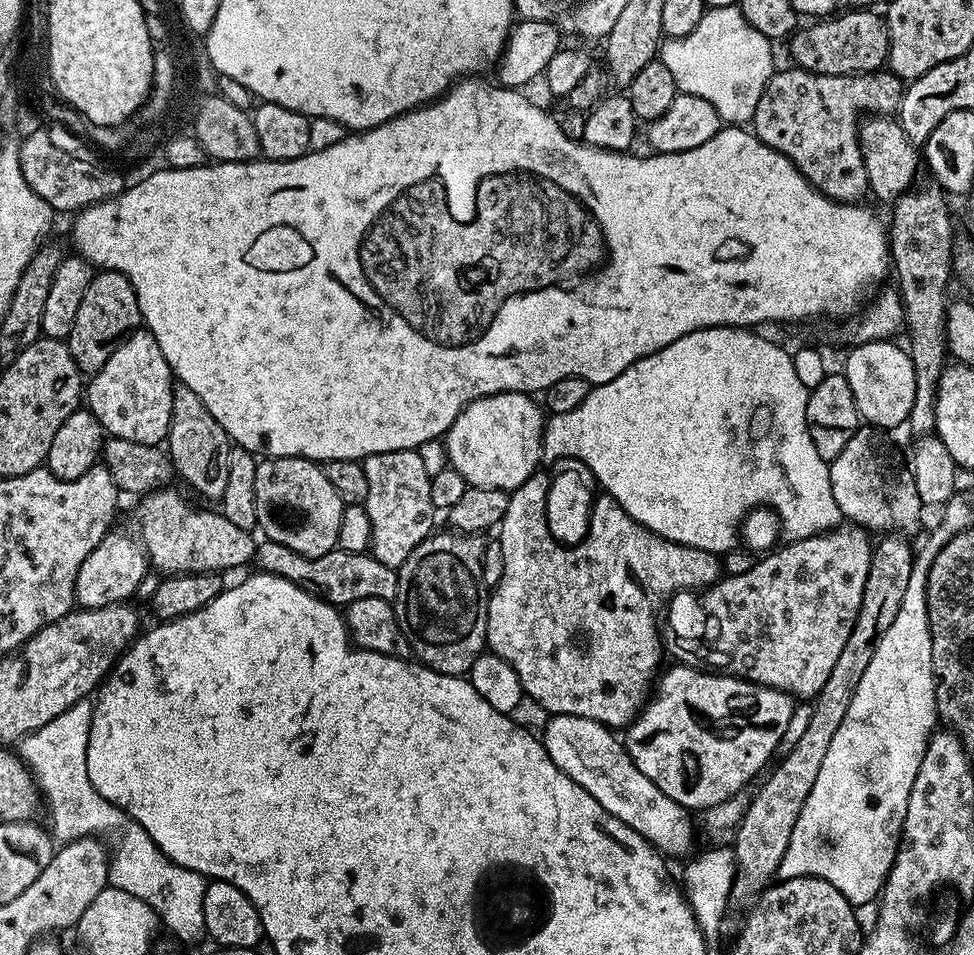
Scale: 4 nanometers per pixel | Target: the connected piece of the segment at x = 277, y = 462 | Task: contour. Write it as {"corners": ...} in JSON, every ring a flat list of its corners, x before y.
{"corners":[[274,456,264,458,257,463,256,477,254,478,254,498,256,499,256,509,258,510,258,518,256,523,259,531,264,531,263,535,267,539,274,542,282,542,282,546,290,546,290,550,294,550,303,556,321,556,327,552,333,551,338,545,338,525,342,523,342,514,344,513,345,504,342,498,338,498,338,490,334,490,334,486,330,486,330,478,326,478,323,467,315,460,307,460,304,456]]}

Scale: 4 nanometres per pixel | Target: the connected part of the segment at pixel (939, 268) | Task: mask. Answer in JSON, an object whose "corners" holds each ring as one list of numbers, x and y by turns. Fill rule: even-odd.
{"corners":[[927,182,920,189,917,187,915,190,909,190,902,196,895,197,894,203,891,205,892,208,892,224,890,220,890,264,894,269,896,267,896,280,898,285,898,291,900,294,900,303,904,305,904,323,906,325,906,333,908,332,908,344,906,343,906,351,910,362,913,363,914,368,914,404,910,408,909,416,907,418,907,427,912,427,916,431,917,437,926,436,935,433,936,430,936,391,938,390,938,378,944,373,946,367,946,357,949,355,948,351,948,334,946,331,946,299,944,295,948,292,948,276,953,275,954,269,952,267,952,257,954,255,954,243,952,244,952,220,948,214,948,204,946,199,946,193,939,184,935,182]]}

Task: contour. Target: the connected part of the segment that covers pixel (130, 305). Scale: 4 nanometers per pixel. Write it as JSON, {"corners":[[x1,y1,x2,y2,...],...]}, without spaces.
{"corners":[[97,271,92,277,90,286,86,286,86,294,82,297,82,306,78,306,78,314,74,318,74,330,70,330,66,341,70,354,74,354,74,362,80,367,81,373,94,374,110,362,110,354,123,340,132,335,137,328,141,327,142,321,138,310,138,294,134,286,120,272]]}

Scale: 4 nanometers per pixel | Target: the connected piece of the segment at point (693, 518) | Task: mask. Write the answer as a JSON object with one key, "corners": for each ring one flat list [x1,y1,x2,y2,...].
{"corners":[[703,328,697,332,686,334,682,338,678,338,678,342,670,342,670,346,666,346,660,352,650,354,646,358,642,358,638,362,634,362,626,370,622,370,622,374,618,374,618,378,614,378,605,384,598,384,592,387,590,394,586,394,586,402,582,402,582,406,574,406,574,410,566,410,566,414,552,414,547,417,544,425,544,454,543,459,548,462,555,462,564,458,574,458,580,460,588,469,592,471,592,475,596,478,596,483,607,495,614,498,614,502,618,502,618,506,622,506,622,510,626,510,626,514,630,514,630,518,634,518,634,522,638,522,642,526,646,526,654,534,658,534,667,540,673,540,675,544,682,546,690,546,698,550,706,550,717,554,725,554,731,550,735,544,738,544,738,529,743,525,745,516,754,508,763,508,765,506,775,512,776,517,780,520,780,530,785,541,805,540,811,536,822,536,825,532,833,531,837,527,836,524,840,520,842,507,834,500,833,491,830,486,830,470,829,461,822,458,822,454,818,454,818,449,814,446,814,438,810,438,810,430,806,422,806,402,810,389,802,384,798,378,797,371,794,370,794,362,792,361,793,353,784,349,782,345,775,344,772,340,767,340,764,336,755,336,755,331,745,330,743,328]]}

